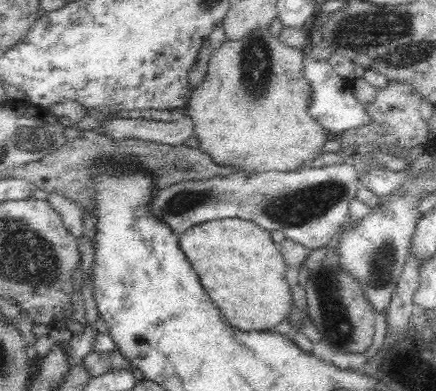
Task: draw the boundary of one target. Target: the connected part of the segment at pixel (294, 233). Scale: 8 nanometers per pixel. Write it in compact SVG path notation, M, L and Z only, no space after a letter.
M350 161L320 168L302 166L291 172L265 171L247 174L237 171L205 180L178 182L159 189L155 193L155 198L151 200L149 209L151 213L159 215L161 221L165 221L179 236L191 226L211 219L240 218L254 222L269 232L275 230L282 232L285 239L298 242L305 248L313 250L326 246L338 234L339 228L349 217L349 204L353 198L356 198L360 185L357 169Z

